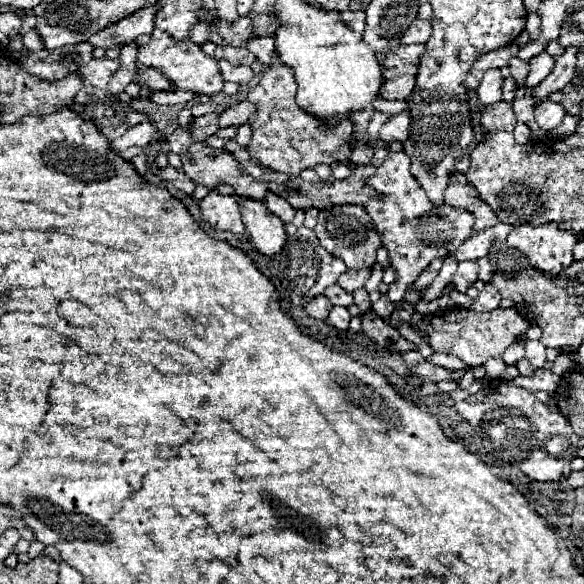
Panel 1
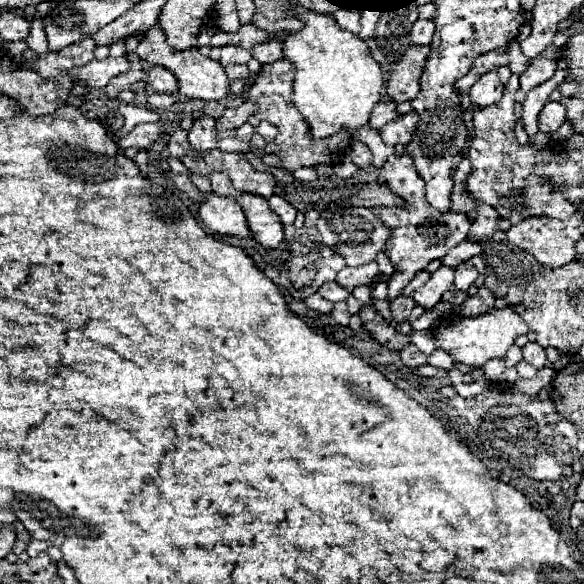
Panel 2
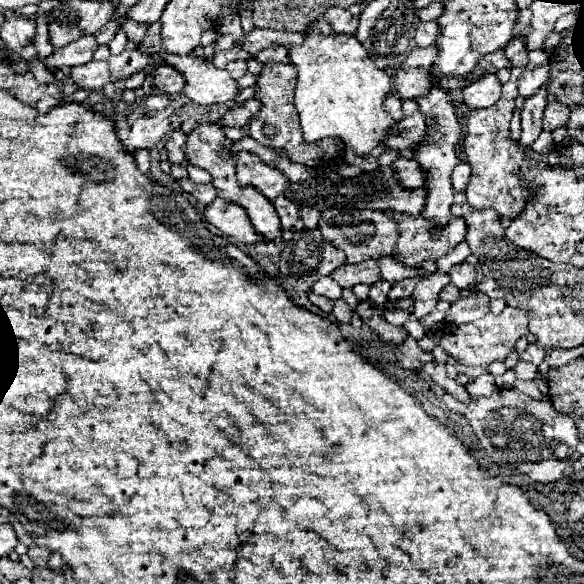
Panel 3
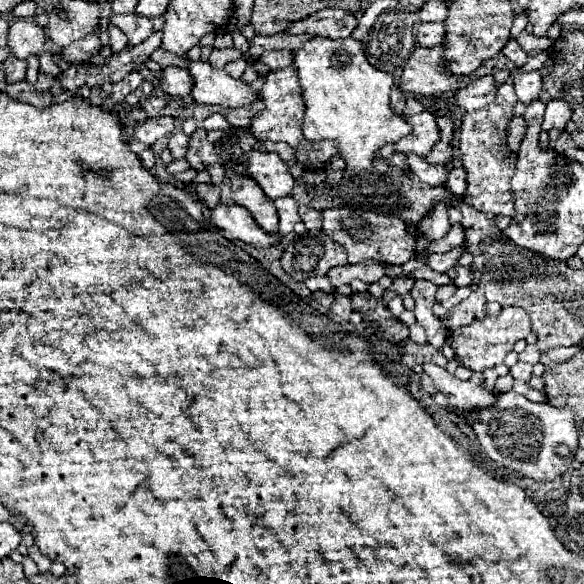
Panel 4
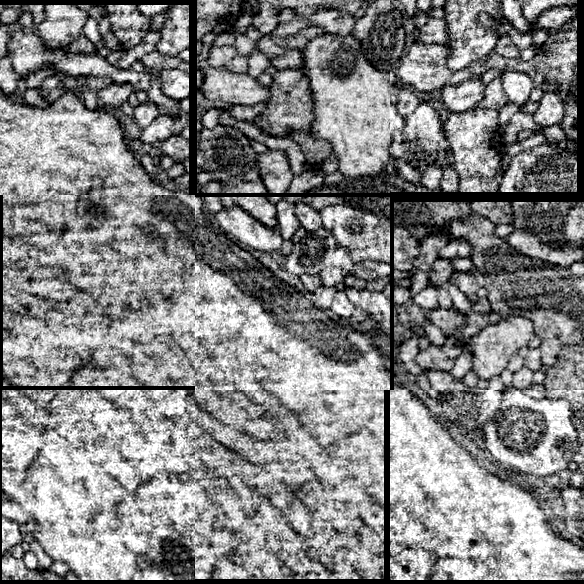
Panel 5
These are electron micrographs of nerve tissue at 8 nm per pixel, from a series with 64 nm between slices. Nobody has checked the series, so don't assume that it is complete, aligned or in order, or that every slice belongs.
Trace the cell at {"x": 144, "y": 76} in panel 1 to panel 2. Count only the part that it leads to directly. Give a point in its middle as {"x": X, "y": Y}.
{"x": 161, "y": 81}

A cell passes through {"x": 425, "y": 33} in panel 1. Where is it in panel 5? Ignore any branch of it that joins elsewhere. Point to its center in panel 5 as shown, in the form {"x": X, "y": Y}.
{"x": 436, "y": 32}

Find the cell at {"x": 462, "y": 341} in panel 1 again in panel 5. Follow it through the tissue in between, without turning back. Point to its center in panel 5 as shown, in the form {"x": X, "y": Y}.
{"x": 493, "y": 348}

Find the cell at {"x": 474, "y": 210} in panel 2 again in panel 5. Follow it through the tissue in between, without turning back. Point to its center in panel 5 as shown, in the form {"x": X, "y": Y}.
{"x": 567, "y": 310}

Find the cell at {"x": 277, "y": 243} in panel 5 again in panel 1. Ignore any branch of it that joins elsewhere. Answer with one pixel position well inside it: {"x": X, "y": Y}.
{"x": 221, "y": 213}

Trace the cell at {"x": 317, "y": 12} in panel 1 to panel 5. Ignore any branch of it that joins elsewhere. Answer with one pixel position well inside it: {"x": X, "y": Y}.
{"x": 355, "y": 109}

